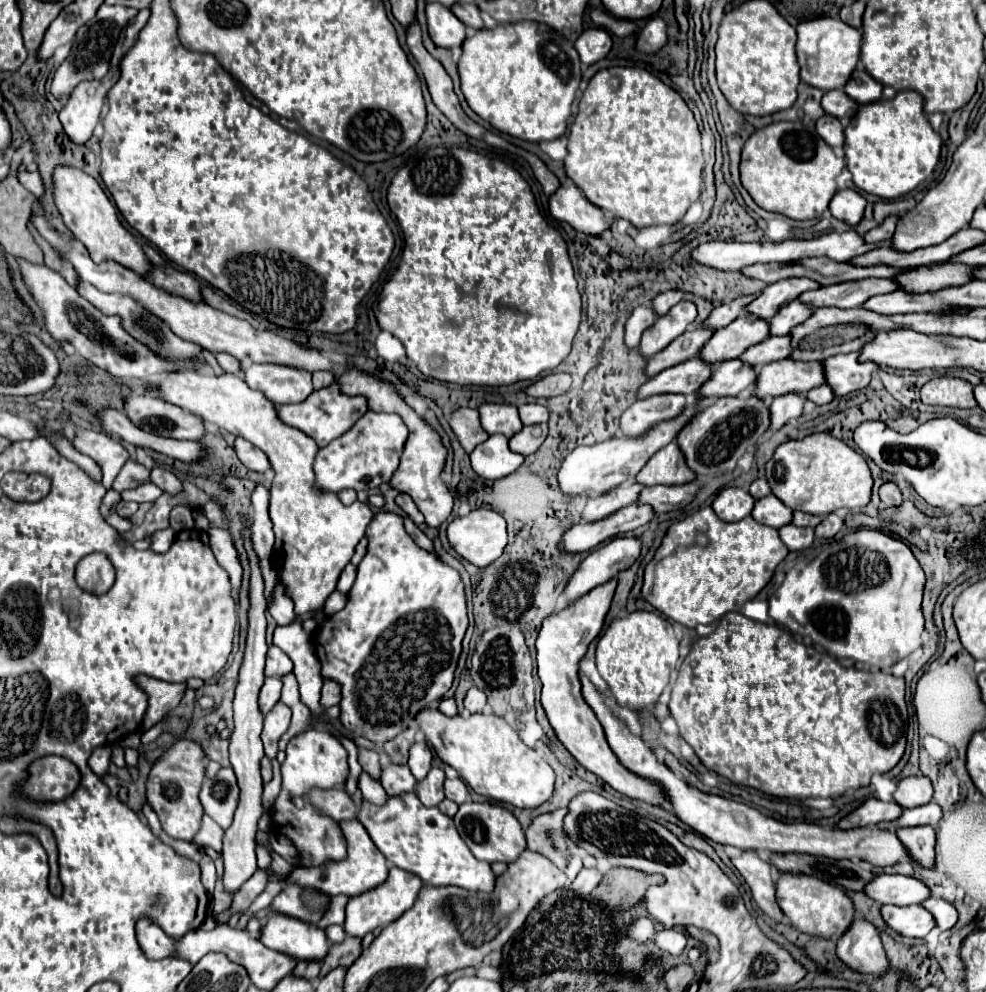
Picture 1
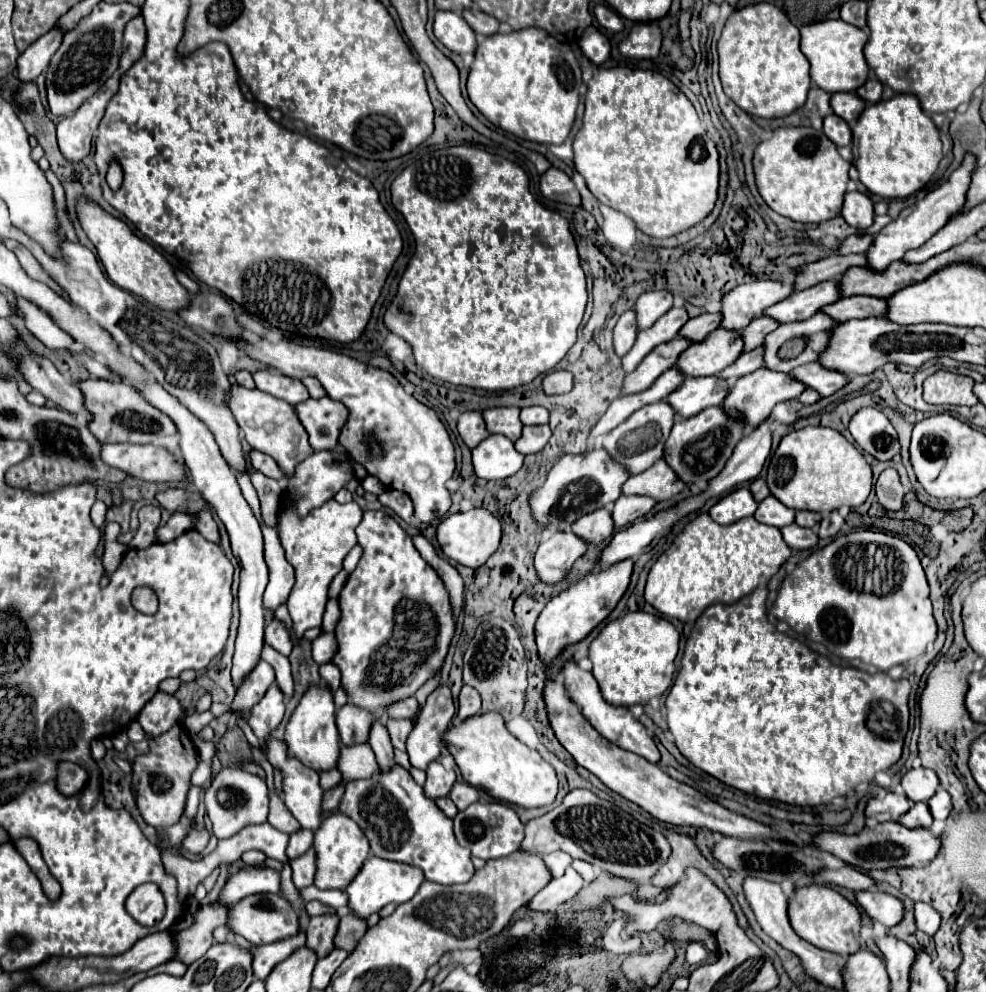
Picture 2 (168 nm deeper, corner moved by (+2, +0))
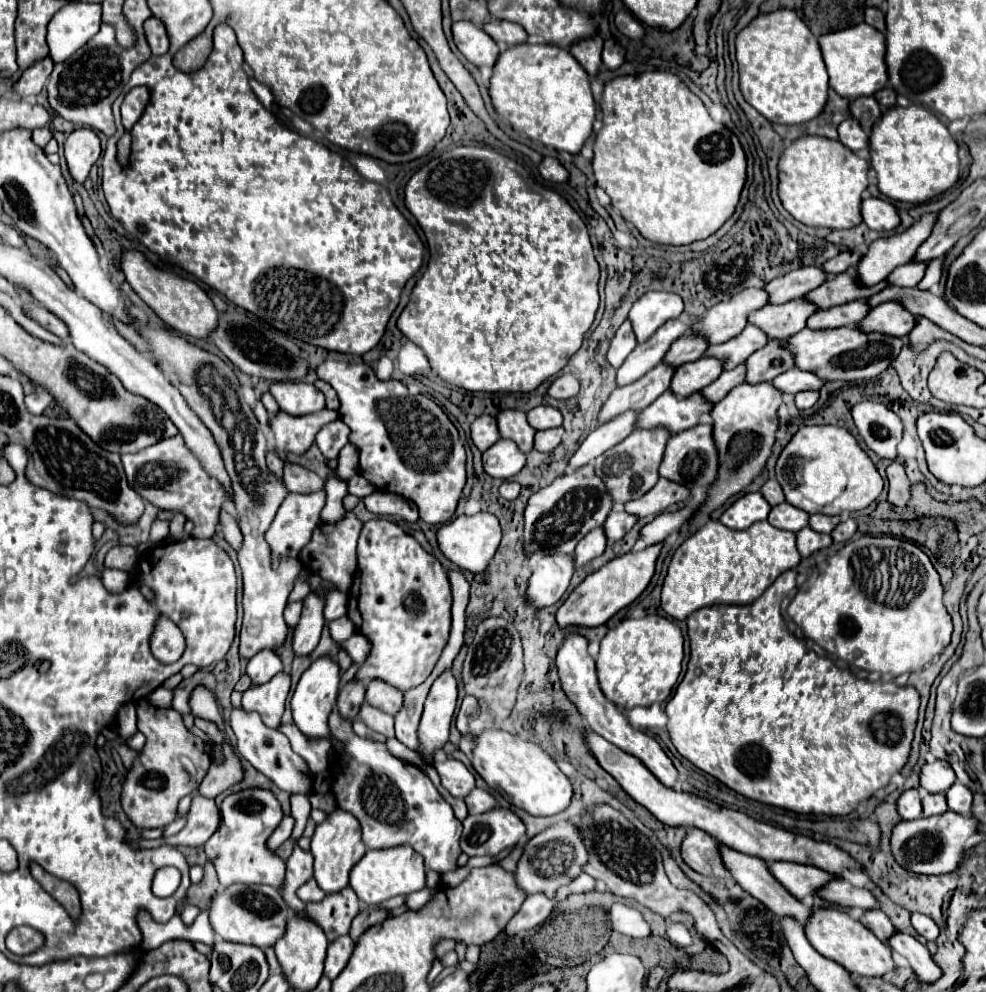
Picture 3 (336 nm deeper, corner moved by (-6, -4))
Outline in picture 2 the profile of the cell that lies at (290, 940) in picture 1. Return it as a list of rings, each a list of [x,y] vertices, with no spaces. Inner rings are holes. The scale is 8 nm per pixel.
[[[252,895],[252,899],[244,899],[238,905],[232,905],[228,925],[234,933],[248,939],[252,945],[266,945],[276,943],[300,933],[300,921],[292,905],[282,895]]]

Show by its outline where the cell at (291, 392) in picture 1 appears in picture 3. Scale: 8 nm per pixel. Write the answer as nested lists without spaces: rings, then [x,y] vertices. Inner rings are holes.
[[[284,381],[284,383],[272,383],[270,393],[280,405],[280,409],[288,415],[308,415],[322,411],[326,407],[324,393],[318,391],[310,383],[298,383],[298,381]]]

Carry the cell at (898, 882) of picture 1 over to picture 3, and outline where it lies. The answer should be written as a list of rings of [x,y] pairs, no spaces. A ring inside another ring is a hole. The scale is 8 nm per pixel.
[[[784,861],[768,863],[768,871],[796,899],[814,895],[816,887],[822,887],[826,879],[830,881],[834,877],[812,865],[796,865],[796,863],[784,863]]]

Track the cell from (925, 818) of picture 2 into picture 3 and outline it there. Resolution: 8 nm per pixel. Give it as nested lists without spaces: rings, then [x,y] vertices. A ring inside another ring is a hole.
[[[928,793],[922,799],[922,807],[924,807],[924,815],[940,815],[948,809],[946,805],[946,793]]]

